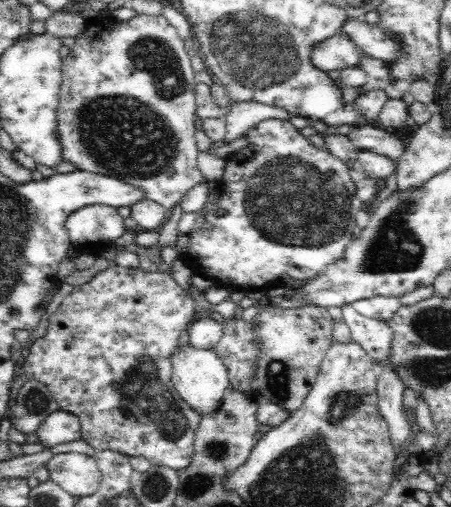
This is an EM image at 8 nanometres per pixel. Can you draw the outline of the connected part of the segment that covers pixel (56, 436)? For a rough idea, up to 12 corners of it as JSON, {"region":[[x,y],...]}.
{"region":[[60,409],[34,433],[45,449],[80,439],[80,419]]}

